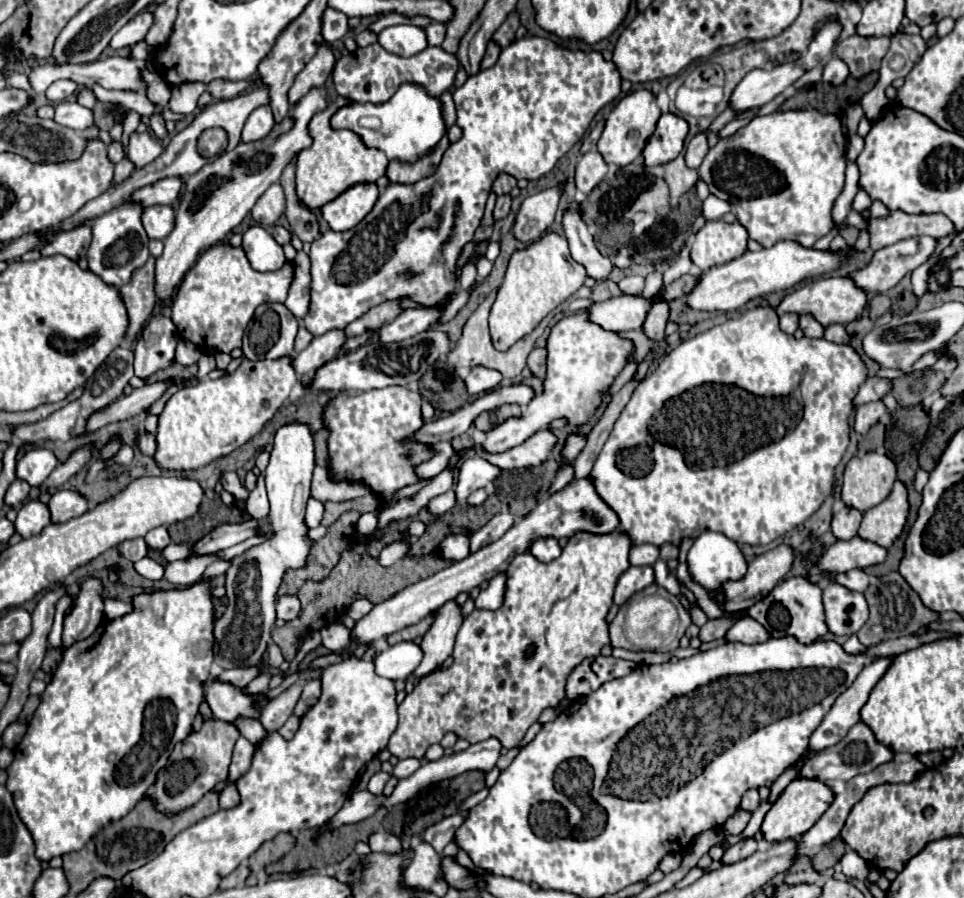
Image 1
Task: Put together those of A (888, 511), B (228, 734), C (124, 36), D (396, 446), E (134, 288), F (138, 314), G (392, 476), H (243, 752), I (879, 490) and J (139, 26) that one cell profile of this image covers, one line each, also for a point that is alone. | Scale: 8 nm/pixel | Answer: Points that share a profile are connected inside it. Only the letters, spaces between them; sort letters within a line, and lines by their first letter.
A
B
C J
D G
E F
H
I

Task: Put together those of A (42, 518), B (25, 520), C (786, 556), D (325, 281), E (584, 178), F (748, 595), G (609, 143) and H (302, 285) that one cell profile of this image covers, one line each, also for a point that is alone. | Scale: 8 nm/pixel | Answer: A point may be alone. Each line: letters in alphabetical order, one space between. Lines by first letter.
A B
C F
D
E
G
H

